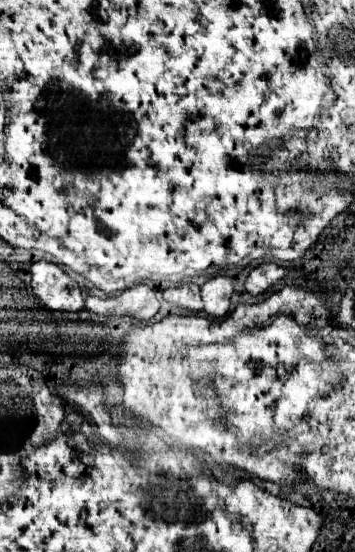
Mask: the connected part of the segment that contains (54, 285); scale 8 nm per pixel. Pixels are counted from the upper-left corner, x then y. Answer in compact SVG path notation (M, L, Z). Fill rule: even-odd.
M40 260L30 267L32 290L50 310L76 312L84 308L80 286L58 264Z

